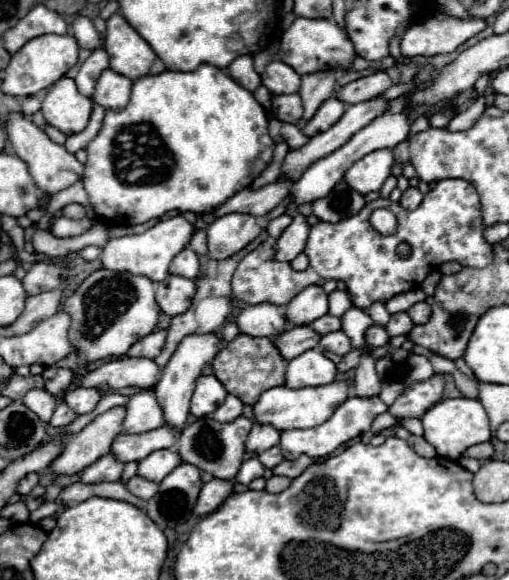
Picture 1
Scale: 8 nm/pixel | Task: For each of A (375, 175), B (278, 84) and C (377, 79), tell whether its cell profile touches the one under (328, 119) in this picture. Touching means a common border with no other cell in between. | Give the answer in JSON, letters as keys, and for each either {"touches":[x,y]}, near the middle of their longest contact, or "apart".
{"A":"apart","B":"apart","C":{"touches":[341,100]}}

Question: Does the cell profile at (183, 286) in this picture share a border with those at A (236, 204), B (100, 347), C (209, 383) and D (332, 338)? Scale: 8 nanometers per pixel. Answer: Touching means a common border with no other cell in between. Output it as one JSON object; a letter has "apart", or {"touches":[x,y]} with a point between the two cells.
{"A":"apart","B":{"touches":[155,299]},"C":"apart","D":"apart"}

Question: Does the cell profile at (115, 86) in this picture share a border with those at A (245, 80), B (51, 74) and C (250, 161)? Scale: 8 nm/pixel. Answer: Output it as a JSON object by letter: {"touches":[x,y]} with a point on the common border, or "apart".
{"A":"apart","B":"apart","C":{"touches":[126,102]}}

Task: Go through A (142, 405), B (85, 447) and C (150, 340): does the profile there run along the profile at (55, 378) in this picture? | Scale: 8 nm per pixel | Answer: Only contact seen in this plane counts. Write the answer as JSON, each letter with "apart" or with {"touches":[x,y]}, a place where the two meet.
{"A":"apart","B":"apart","C":"apart"}

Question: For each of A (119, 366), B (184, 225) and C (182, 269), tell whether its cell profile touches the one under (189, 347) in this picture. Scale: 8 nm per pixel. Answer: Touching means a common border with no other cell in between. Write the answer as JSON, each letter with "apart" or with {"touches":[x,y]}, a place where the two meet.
{"A":{"touches":[159,379]},"B":"apart","C":"apart"}

